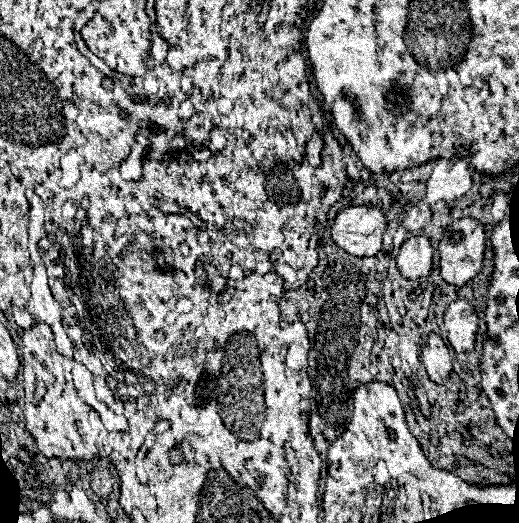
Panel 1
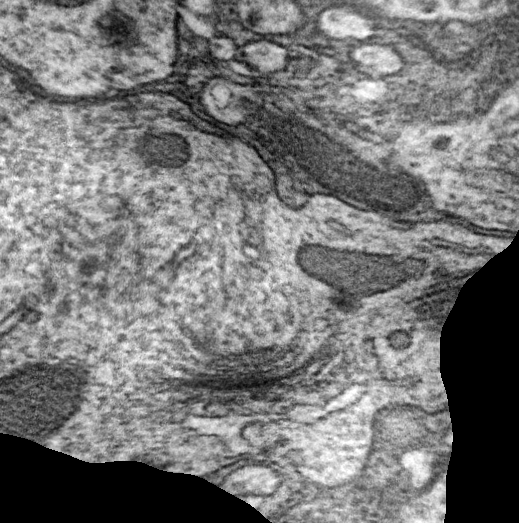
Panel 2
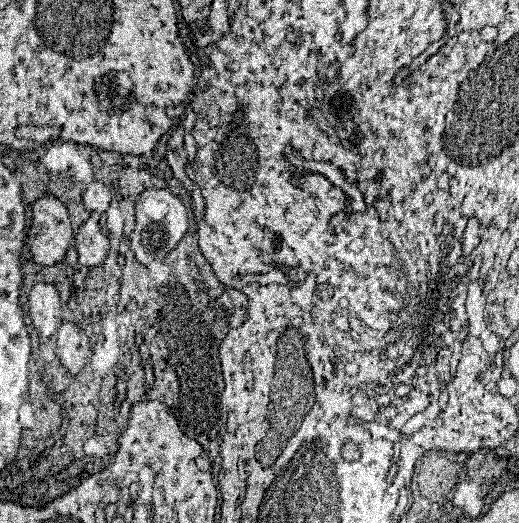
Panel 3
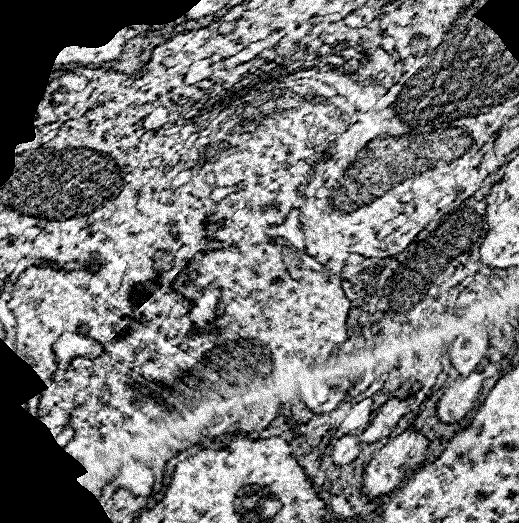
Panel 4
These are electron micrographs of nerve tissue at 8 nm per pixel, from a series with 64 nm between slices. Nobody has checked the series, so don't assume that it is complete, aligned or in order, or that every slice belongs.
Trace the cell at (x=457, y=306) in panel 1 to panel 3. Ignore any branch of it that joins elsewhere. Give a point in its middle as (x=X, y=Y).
(x=43, y=297)

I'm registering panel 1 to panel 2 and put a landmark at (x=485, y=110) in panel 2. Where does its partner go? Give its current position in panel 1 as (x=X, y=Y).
(x=431, y=467)

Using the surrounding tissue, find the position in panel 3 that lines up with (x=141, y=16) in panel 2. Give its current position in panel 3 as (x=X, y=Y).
(x=92, y=109)

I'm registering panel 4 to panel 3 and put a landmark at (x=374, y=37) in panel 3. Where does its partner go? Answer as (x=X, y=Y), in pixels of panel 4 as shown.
(x=76, y=320)

